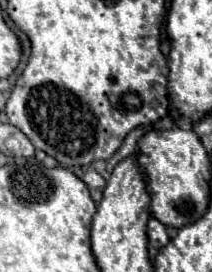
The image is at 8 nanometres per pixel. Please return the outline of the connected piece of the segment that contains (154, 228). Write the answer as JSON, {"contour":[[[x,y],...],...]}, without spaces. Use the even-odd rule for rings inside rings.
{"contour":[[[149,218],[149,222],[147,222],[147,238],[149,238],[149,246],[155,250],[163,248],[169,242],[165,226],[155,218]]]}

